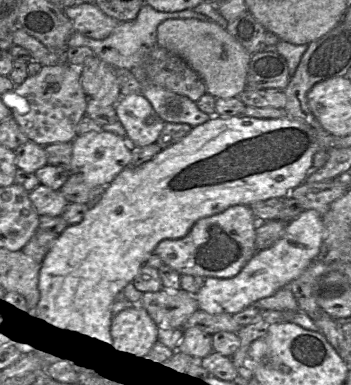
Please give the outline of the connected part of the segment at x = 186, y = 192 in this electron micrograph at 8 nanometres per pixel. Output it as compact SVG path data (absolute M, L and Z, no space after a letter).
M244 115L232 117L212 116L210 120L192 127L192 130L176 143L162 149L152 159L136 167L127 167L122 170L105 188L98 200L89 206L83 219L73 225L68 225L54 241L40 263L39 269L39 302L36 306L36 320L25 336L34 336L34 340L40 345L45 345L48 350L56 350L67 357L77 356L81 351L92 346L108 346L115 344L111 337L111 321L114 315L113 303L123 288L131 283L139 269L146 263L148 257L154 253L159 242L165 239L175 239L186 236L194 224L203 217L218 214L235 205L251 205L254 202L264 201L270 198L286 197L292 190L301 185L307 179L313 168L313 156L318 150L318 140L315 132L308 125L297 121L292 117L278 119L263 119Z

